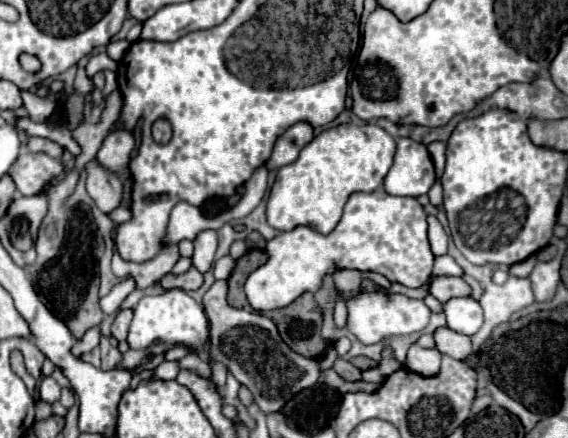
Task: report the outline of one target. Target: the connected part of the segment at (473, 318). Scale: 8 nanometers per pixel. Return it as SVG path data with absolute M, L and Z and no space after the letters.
M458 297L450 299L444 305L446 325L462 335L474 335L482 327L482 307L472 297Z

